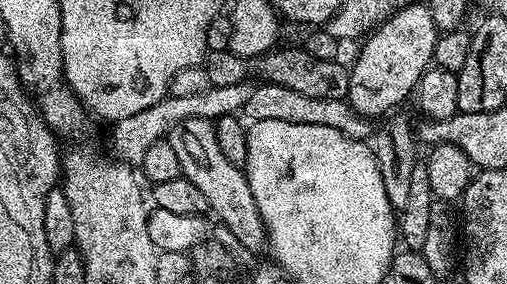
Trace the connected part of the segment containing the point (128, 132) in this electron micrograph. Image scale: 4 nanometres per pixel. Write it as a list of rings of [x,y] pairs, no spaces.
[[[246,81],[209,87],[204,89],[204,93],[195,93],[189,97],[167,94],[166,98],[152,105],[152,109],[144,109],[133,117],[124,117],[119,123],[113,124],[111,131],[114,132],[110,135],[110,143],[114,146],[113,154],[124,163],[141,164],[144,153],[148,153],[148,148],[156,145],[156,141],[167,138],[170,131],[176,129],[176,125],[180,125],[180,121],[188,121],[192,117],[213,121],[225,115],[238,115],[245,108],[248,97],[252,97],[252,86]]]

